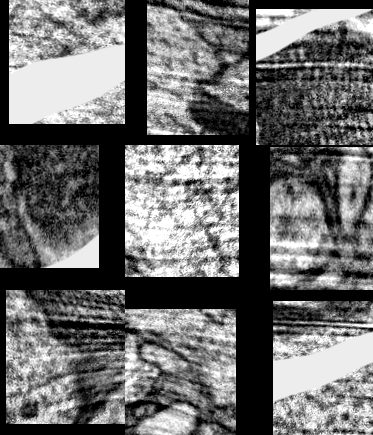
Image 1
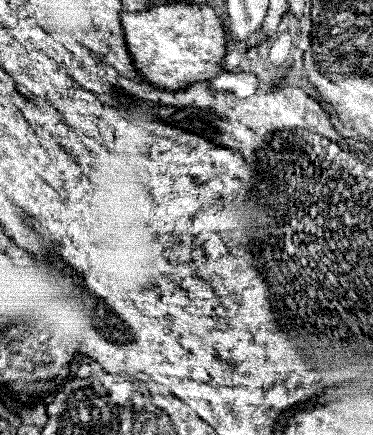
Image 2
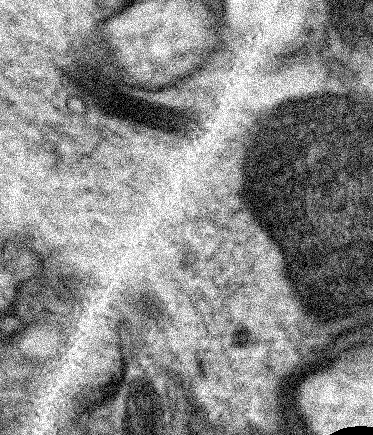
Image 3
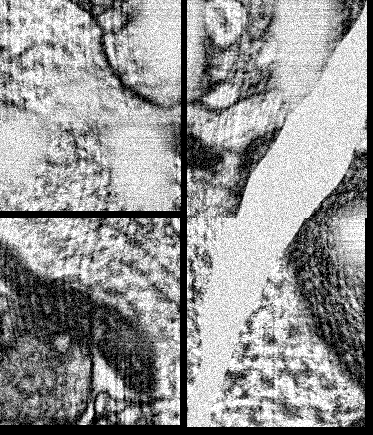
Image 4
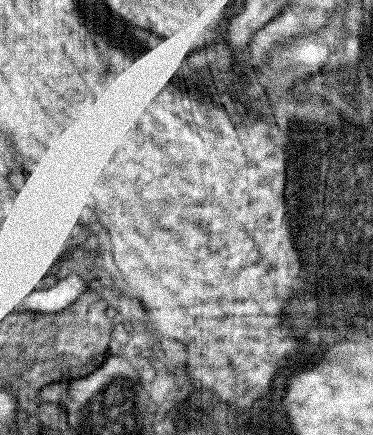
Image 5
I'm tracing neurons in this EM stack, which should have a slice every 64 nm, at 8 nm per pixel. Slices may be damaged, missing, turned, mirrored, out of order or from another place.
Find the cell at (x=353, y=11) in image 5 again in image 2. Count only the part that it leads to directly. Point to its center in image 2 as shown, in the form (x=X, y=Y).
(x=300, y=3)

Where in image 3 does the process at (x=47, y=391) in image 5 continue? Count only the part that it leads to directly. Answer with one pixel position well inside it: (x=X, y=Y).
(x=100, y=428)

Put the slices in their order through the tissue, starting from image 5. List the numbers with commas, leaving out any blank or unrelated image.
5, 1, 3, 2, 4

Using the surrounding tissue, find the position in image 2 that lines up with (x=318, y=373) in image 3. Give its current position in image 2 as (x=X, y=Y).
(x=301, y=407)

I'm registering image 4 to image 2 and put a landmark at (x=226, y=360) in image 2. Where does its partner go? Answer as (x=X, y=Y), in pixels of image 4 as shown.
(x=264, y=367)

